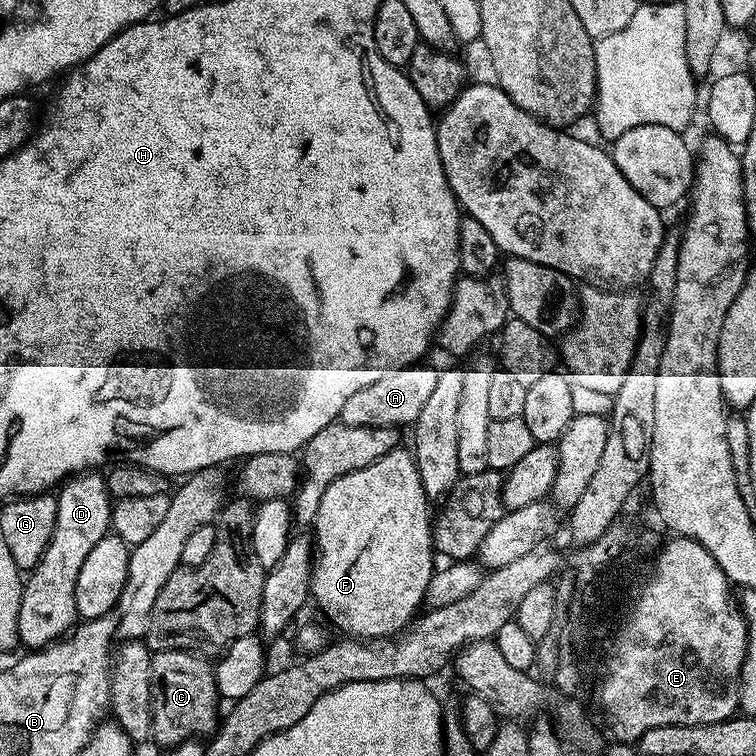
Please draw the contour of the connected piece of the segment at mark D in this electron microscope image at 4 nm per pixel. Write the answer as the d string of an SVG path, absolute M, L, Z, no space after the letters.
M89 470L68 477L59 485L55 498L56 517L48 544L45 545L40 560L27 573L23 581L21 600L15 605L16 635L19 643L24 643L28 650L39 650L45 644L51 644L77 623L72 594L76 585L76 574L86 554L110 532L110 497L99 471Z

